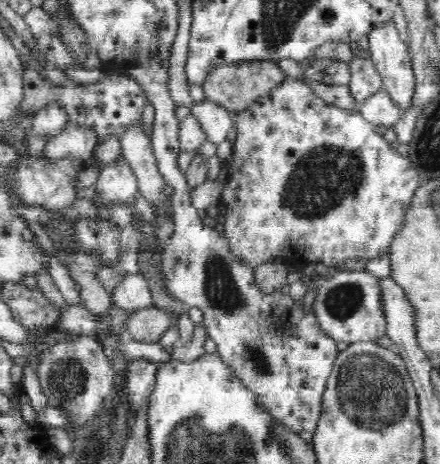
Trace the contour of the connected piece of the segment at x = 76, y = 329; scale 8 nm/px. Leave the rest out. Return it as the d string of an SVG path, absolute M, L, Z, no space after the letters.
M68 305L68 308L60 313L55 329L61 332L96 336L102 326L97 322L96 316L82 305Z

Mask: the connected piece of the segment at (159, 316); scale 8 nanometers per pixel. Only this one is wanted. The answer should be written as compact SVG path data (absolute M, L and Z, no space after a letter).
M154 306L132 313L127 320L128 337L147 343L158 342L166 330L178 324L167 310Z

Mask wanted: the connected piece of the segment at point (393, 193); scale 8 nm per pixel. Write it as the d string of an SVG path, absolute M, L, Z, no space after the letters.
M286 77L267 95L260 96L244 110L235 112L233 120L236 127L236 140L234 140L232 148L234 153L227 164L226 185L223 185L218 204L222 204L223 208L226 208L224 232L237 257L242 257L253 269L259 264L278 257L282 257L284 263L294 268L318 262L329 267L345 263L346 260L354 260L354 258L375 259L376 256L388 255L388 252L391 252L392 240L406 222L407 209L412 196L415 195L416 189L422 183L418 172L412 168L412 162L390 147L390 143L382 137L382 130L370 126L360 111L344 110L331 105L316 96L316 93L312 92L311 87L304 80Z

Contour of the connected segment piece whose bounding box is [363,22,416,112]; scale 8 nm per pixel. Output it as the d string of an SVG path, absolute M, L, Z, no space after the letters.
M394 23L376 27L366 37L363 44L363 52L374 61L376 70L382 77L383 90L390 95L400 111L406 111L414 102L416 77L408 45L400 39L400 34L394 27Z

